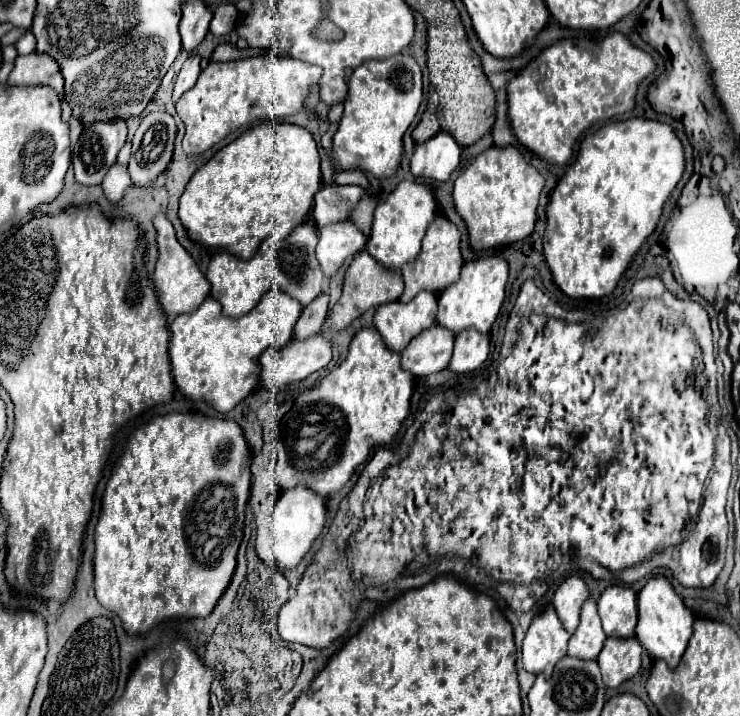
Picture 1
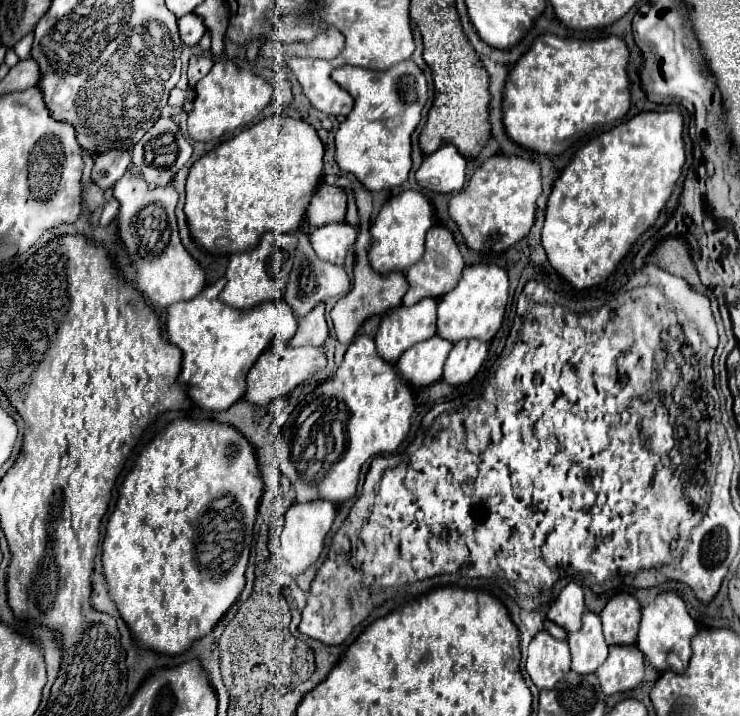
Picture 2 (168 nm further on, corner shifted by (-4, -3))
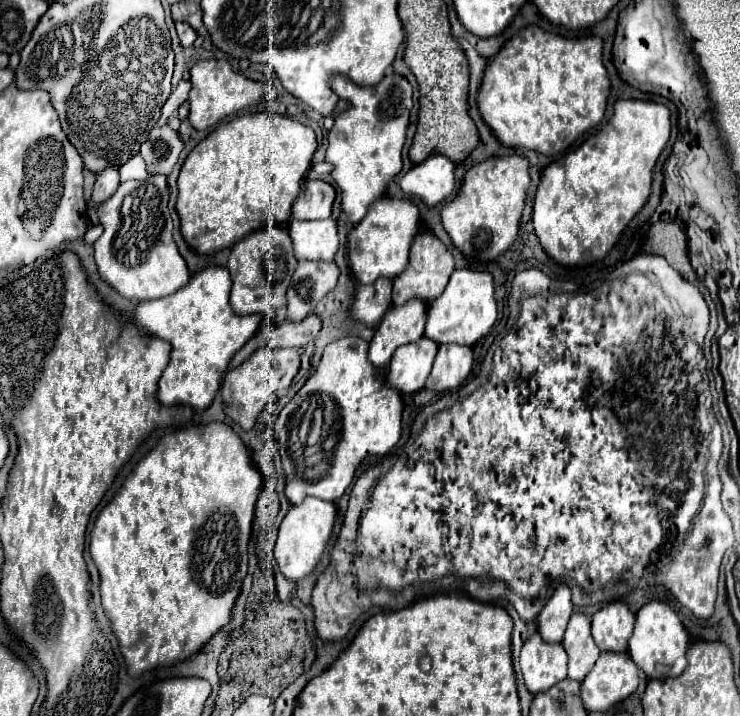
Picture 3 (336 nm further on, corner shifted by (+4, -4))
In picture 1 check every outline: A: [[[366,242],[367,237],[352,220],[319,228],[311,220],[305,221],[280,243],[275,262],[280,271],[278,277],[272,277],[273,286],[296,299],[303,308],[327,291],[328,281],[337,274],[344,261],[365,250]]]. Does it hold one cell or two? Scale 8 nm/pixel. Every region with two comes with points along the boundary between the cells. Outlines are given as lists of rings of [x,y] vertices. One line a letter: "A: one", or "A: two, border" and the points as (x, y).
A: two, border (317, 228), (314, 256), (321, 267), (323, 275), (328, 280)

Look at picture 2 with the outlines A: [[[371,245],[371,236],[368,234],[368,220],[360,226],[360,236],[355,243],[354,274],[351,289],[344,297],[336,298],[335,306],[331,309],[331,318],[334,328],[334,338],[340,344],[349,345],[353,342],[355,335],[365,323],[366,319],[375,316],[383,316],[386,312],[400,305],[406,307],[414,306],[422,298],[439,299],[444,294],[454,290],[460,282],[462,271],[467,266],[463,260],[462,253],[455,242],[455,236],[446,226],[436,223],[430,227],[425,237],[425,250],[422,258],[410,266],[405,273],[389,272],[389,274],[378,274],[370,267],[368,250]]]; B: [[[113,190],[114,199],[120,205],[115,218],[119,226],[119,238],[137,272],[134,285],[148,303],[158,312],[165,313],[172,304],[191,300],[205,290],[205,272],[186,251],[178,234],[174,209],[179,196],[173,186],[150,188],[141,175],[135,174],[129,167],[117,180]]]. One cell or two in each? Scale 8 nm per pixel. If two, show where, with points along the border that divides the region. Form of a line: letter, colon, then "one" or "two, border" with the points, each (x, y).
A: two, border (405, 273), (404, 277), (408, 287), (402, 298), (403, 304)
B: one

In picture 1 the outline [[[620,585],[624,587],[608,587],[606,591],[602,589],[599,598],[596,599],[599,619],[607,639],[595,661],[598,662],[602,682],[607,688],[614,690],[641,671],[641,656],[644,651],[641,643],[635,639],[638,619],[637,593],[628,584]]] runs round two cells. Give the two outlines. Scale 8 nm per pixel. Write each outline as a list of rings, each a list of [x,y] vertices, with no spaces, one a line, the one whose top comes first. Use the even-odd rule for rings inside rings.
[[[628,584],[620,585],[624,587],[608,587],[606,591],[602,589],[599,598],[596,599],[599,619],[601,620],[601,625],[607,637],[635,637],[635,628],[638,619],[637,593],[635,593]]]
[[[635,637],[605,639],[598,662],[602,682],[607,688],[617,689],[641,671],[642,645]]]

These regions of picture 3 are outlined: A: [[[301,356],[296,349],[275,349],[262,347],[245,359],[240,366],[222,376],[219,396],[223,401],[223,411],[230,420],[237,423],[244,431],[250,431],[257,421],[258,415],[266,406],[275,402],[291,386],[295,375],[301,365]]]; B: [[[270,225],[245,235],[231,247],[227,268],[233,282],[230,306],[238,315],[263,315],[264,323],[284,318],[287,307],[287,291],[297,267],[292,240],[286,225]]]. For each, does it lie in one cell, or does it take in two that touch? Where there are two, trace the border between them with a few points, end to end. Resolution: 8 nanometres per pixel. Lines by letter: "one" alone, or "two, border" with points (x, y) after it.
A: one
B: one

